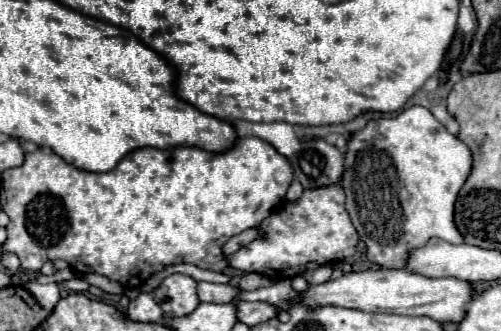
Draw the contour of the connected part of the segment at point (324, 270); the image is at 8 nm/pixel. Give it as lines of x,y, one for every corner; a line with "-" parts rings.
325,264
319,266
318,268
312,271
306,271
302,276
306,279
308,284
320,284
330,279
332,272
334,270
333,264

